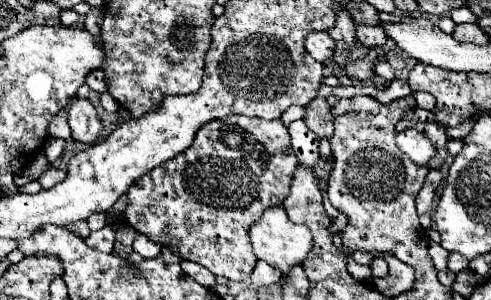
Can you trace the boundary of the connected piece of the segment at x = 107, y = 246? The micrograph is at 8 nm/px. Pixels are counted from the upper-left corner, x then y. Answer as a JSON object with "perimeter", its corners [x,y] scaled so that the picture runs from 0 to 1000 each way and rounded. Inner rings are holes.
{"perimeter":[[[214,753],[198,773],[185,773],[185,787],[173,800],[177,820],[185,820],[189,833],[202,840],[230,840],[230,813],[234,813],[234,773],[226,753]]]}

